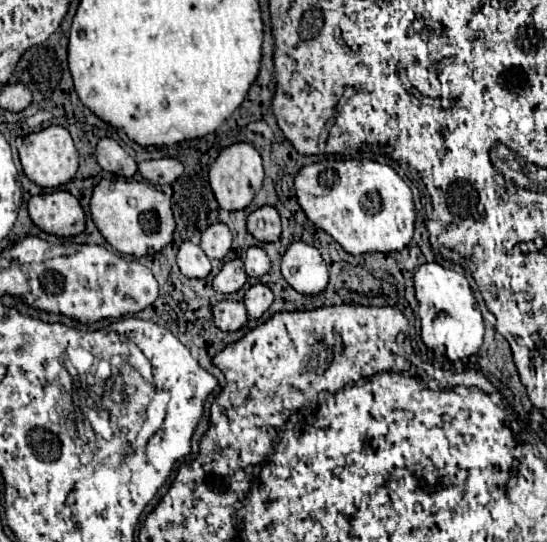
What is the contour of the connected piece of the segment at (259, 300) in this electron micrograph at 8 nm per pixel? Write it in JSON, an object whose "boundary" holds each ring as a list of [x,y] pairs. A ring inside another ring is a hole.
{"boundary":[[[257,283],[257,285],[247,289],[243,301],[245,301],[245,307],[247,307],[249,319],[259,319],[271,307],[273,293],[271,293],[271,289],[267,285]]]}

